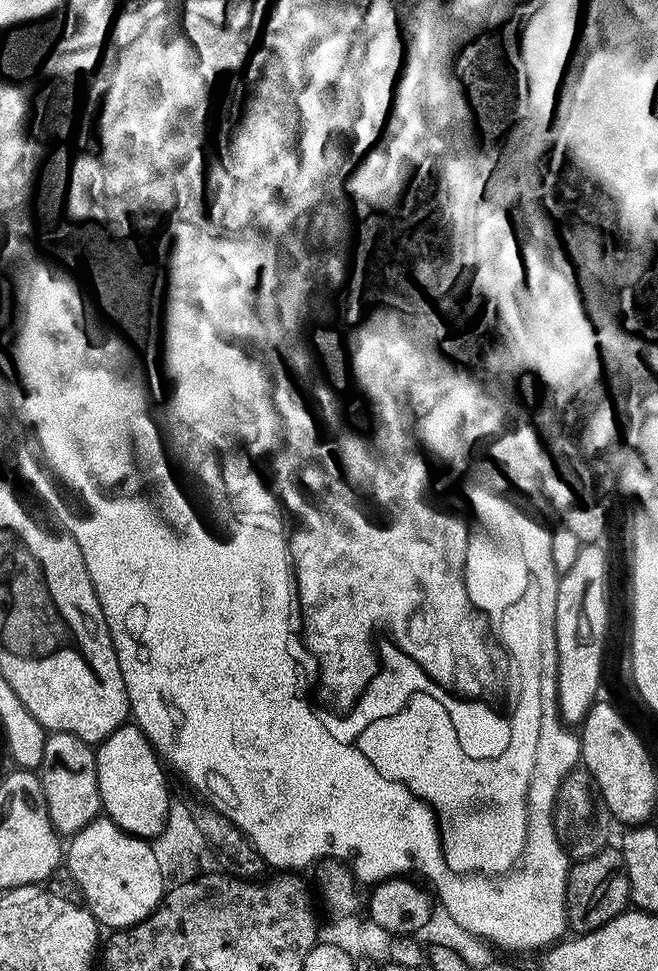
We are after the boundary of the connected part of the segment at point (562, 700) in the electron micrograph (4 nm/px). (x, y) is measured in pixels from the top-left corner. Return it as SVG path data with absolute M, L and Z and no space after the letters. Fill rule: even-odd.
M599 543L581 545L574 566L559 577L557 586L554 691L560 719L568 726L579 725L597 703L596 691L604 672L604 643L608 640L608 556L602 547Z

